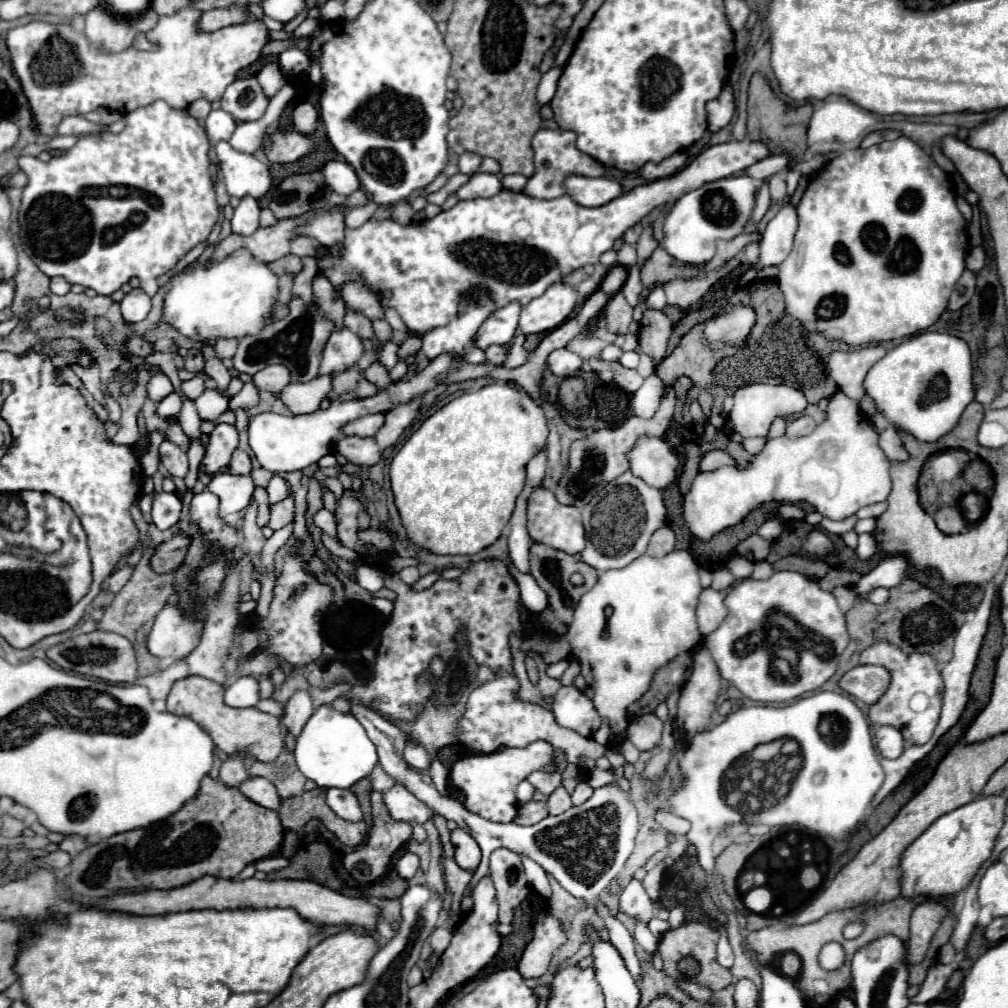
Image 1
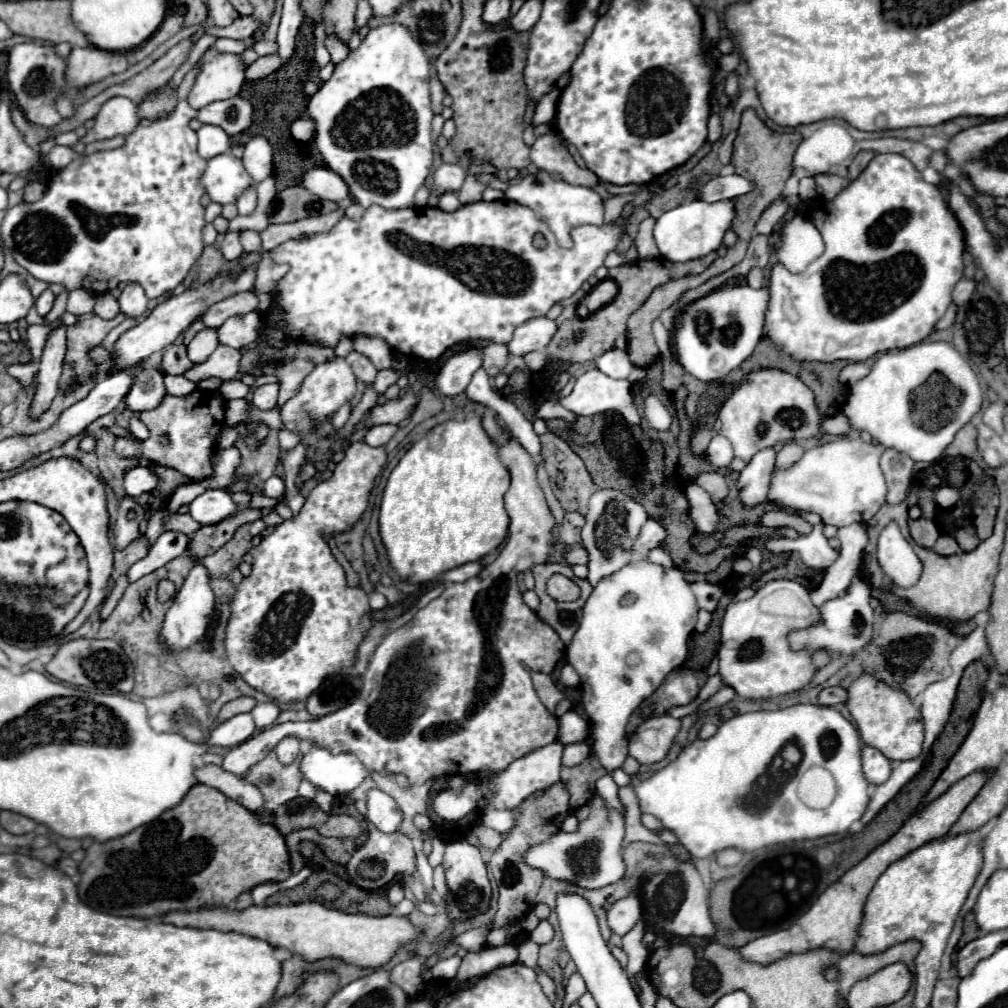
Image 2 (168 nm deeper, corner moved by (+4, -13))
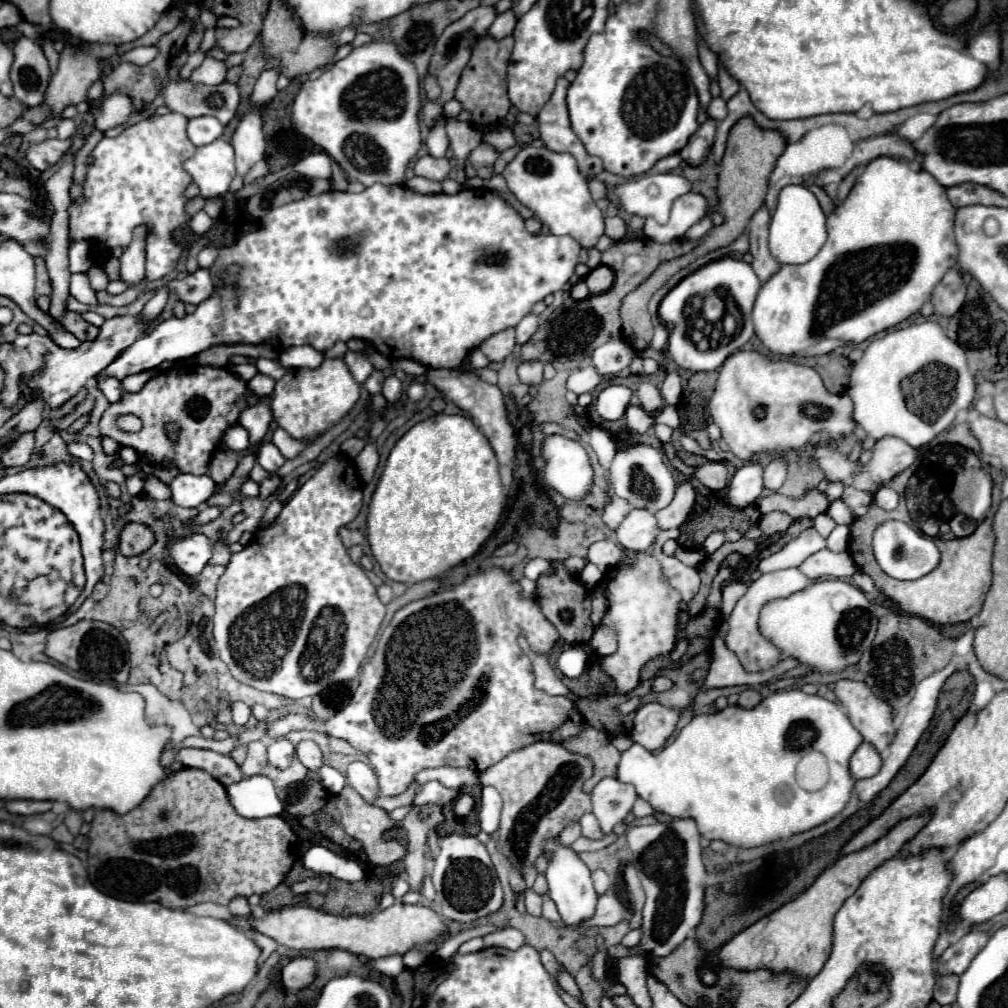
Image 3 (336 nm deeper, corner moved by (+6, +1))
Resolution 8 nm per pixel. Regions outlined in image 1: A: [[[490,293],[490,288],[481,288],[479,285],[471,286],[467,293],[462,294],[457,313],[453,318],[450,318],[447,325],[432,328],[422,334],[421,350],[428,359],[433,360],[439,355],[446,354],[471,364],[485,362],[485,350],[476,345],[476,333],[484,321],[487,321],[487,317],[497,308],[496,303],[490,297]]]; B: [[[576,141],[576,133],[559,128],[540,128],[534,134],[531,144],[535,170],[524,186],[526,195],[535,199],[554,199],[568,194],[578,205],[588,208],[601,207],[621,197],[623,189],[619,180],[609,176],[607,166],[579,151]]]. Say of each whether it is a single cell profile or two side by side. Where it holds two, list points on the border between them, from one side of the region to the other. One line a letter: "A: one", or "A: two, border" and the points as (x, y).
A: one
B: two, border (608, 176), (590, 177), (571, 174), (563, 182), (567, 193)

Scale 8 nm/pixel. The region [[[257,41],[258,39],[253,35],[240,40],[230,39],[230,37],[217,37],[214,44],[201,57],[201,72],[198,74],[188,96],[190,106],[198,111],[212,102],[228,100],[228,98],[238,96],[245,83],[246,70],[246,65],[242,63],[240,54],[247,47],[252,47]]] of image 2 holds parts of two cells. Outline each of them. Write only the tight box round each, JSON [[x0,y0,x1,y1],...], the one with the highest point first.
[[210,36,258,54],[188,49,245,111]]

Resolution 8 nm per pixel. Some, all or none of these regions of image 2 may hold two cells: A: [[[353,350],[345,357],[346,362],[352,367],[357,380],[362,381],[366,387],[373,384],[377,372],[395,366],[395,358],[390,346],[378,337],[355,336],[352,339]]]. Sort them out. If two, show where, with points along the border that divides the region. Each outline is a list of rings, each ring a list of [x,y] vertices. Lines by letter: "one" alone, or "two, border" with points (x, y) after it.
A: two, border (353, 350), (365, 355), (378, 370)

